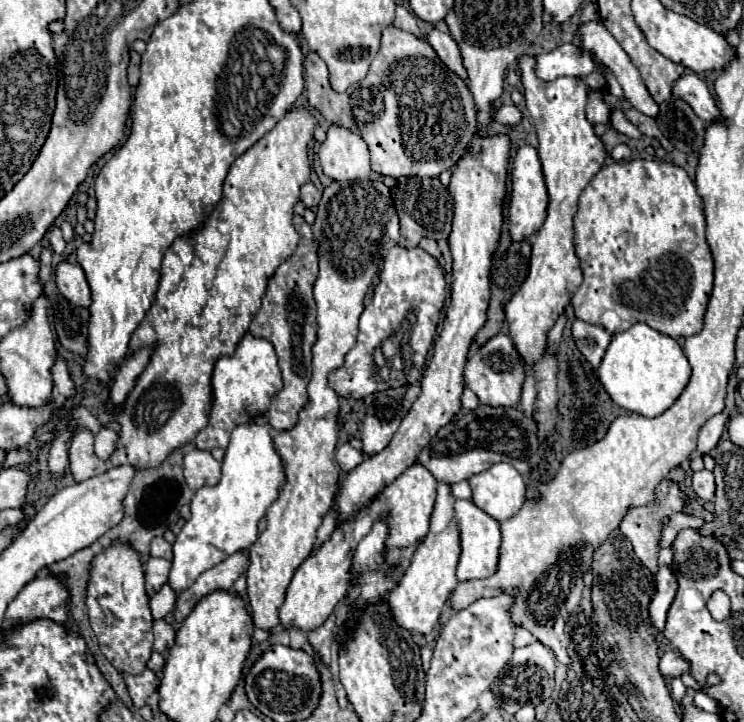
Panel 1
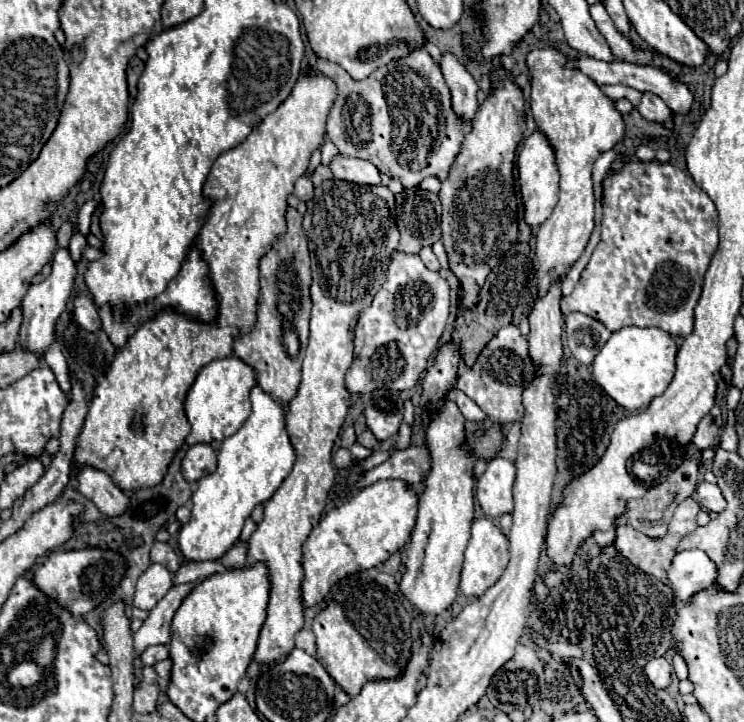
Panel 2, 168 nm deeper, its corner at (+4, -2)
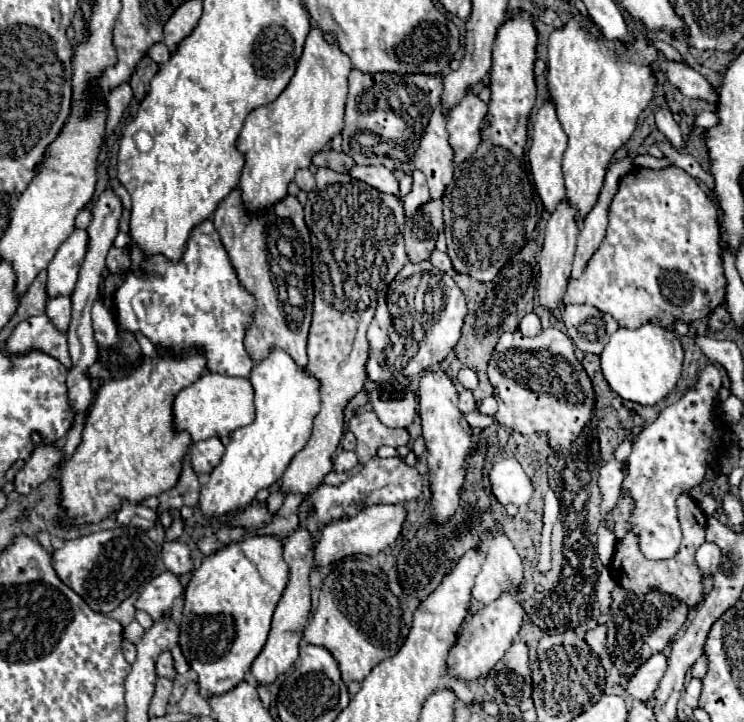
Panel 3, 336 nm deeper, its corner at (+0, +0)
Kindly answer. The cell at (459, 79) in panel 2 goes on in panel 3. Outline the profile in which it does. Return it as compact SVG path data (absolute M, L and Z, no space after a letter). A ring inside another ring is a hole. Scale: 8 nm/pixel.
M470 91L466 93L464 101L460 101L460 105L456 105L456 109L450 113L446 129L448 129L448 141L454 149L454 159L452 159L454 167L458 167L464 159L468 159L482 143L480 133L486 115L488 115L488 105Z

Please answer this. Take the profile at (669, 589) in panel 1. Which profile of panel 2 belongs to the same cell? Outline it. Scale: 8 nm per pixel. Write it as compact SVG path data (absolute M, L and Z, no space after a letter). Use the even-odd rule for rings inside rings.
M700 549L680 551L668 569L668 581L678 603L688 601L700 587L708 587L718 577L716 563Z

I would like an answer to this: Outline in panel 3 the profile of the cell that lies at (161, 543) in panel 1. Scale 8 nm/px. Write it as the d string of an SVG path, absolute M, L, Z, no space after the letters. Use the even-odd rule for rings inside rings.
M180 541L164 543L164 547L162 547L162 559L164 559L166 569L170 573L174 573L174 575L182 575L182 573L190 573L192 571L190 547L180 543Z

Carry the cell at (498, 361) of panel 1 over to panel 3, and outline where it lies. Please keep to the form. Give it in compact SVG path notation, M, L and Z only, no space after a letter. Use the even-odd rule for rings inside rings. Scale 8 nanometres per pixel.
M556 327L544 329L538 337L526 337L520 331L504 333L492 353L492 359L488 365L488 379L498 399L496 421L522 435L542 435L542 433L548 435L548 445L558 455L572 449L578 435L584 431L584 427L590 423L594 415L596 393L594 393L592 379L586 375L582 363L576 359L570 337Z

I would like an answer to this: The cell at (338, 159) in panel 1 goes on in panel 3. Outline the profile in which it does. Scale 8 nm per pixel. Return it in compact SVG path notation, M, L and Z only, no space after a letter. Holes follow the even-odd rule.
M356 165L356 167L352 167L350 175L358 181L368 183L370 187L374 187L382 193L400 197L400 187L398 187L394 173L390 169L384 169L382 165Z

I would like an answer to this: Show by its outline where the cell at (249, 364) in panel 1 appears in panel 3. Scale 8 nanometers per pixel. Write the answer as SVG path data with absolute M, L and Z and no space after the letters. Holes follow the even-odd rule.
M204 373L196 383L182 389L172 405L174 413L174 431L190 433L192 441L202 441L208 437L224 437L234 429L252 423L254 405L252 405L252 385L242 377L226 377L218 373Z

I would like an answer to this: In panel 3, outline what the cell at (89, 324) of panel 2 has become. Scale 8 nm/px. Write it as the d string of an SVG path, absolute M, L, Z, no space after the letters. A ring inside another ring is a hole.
M96 301L92 307L92 329L98 347L112 347L118 343L118 327L110 311L102 301Z

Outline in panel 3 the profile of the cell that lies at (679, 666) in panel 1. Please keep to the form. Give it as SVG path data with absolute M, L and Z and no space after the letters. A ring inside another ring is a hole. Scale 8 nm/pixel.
M664 653L652 655L646 663L642 663L634 675L630 675L628 679L622 679L622 687L628 695L632 695L634 699L642 699L648 701L652 697L652 693L656 691L656 685L660 683L660 677L664 675L664 669L668 665L668 659Z

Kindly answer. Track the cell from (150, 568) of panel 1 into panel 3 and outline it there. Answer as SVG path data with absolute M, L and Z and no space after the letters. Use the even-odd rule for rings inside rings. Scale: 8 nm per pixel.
M164 571L156 579L152 579L148 585L144 585L136 609L146 611L154 621L162 621L174 605L174 599L184 593L184 587L180 585L178 577Z

